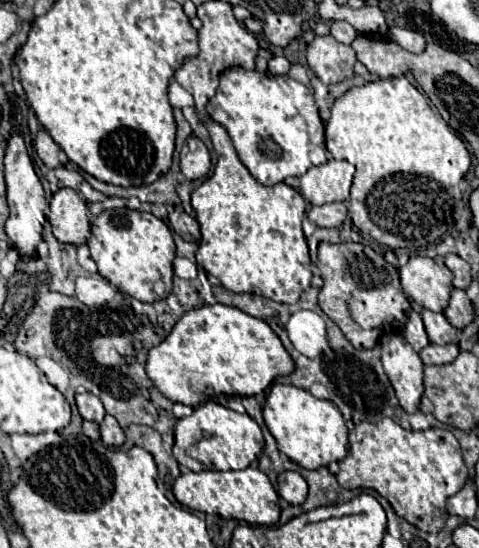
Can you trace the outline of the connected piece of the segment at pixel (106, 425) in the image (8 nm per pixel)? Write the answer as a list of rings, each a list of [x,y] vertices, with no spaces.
[[[112,415],[104,417],[104,421],[100,423],[100,433],[102,433],[104,445],[108,445],[108,447],[122,447],[124,439],[126,439],[124,429],[120,427],[120,423]]]

